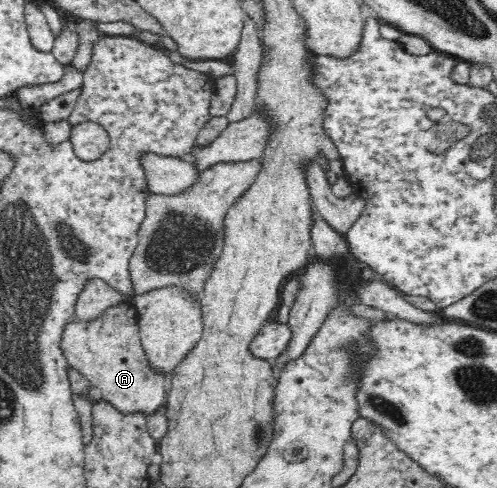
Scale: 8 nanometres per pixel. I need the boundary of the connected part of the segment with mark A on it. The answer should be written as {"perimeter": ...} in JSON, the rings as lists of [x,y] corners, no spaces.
{"perimeter":[[[132,301],[108,306],[98,318],[74,319],[63,326],[60,349],[67,363],[100,388],[102,398],[122,414],[154,414],[165,402],[168,380],[164,371],[150,365],[141,344],[139,313]]]}

